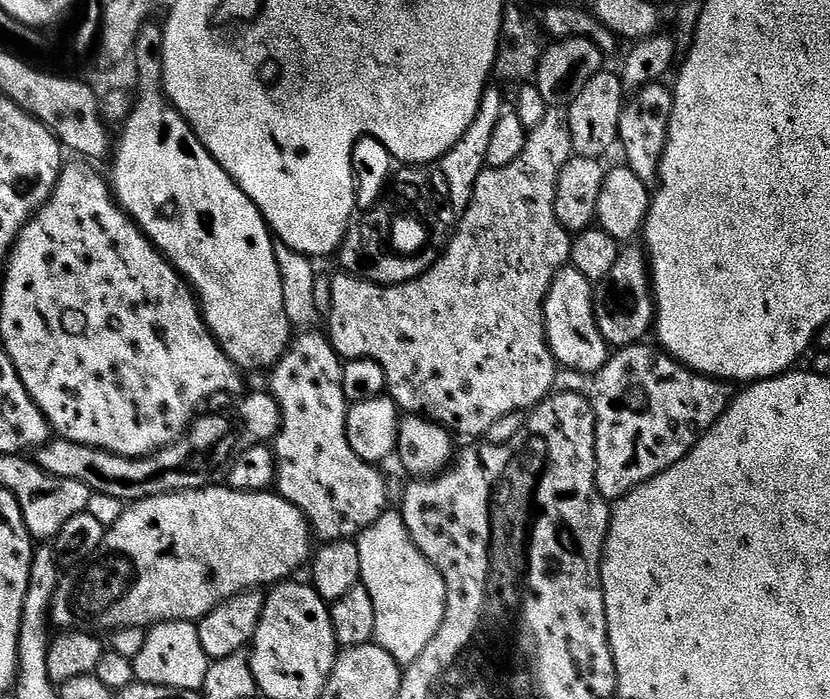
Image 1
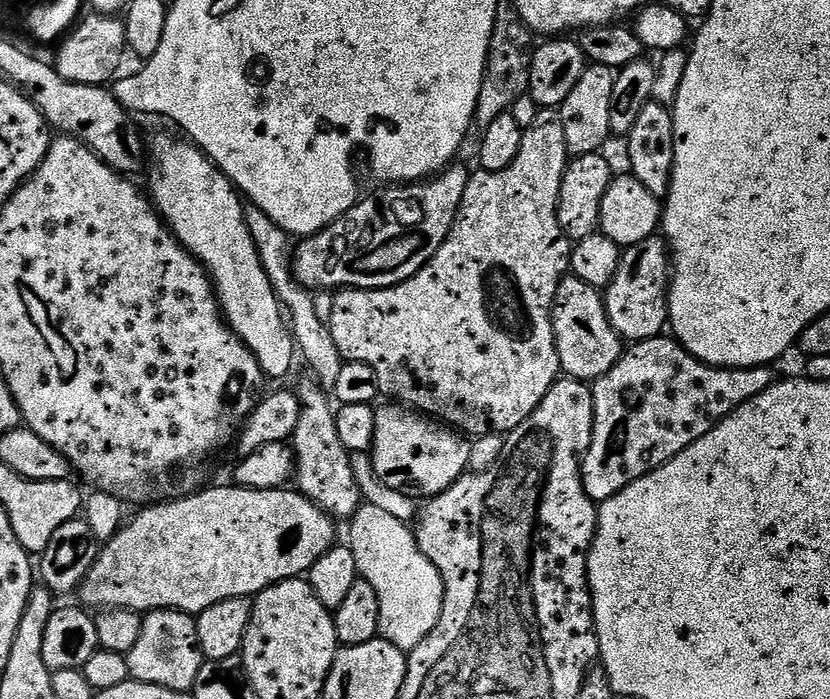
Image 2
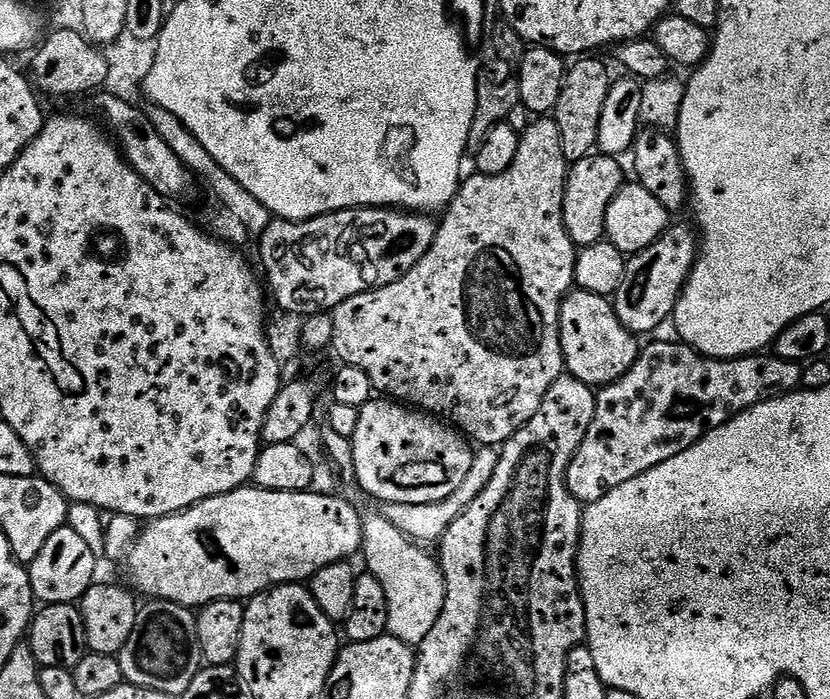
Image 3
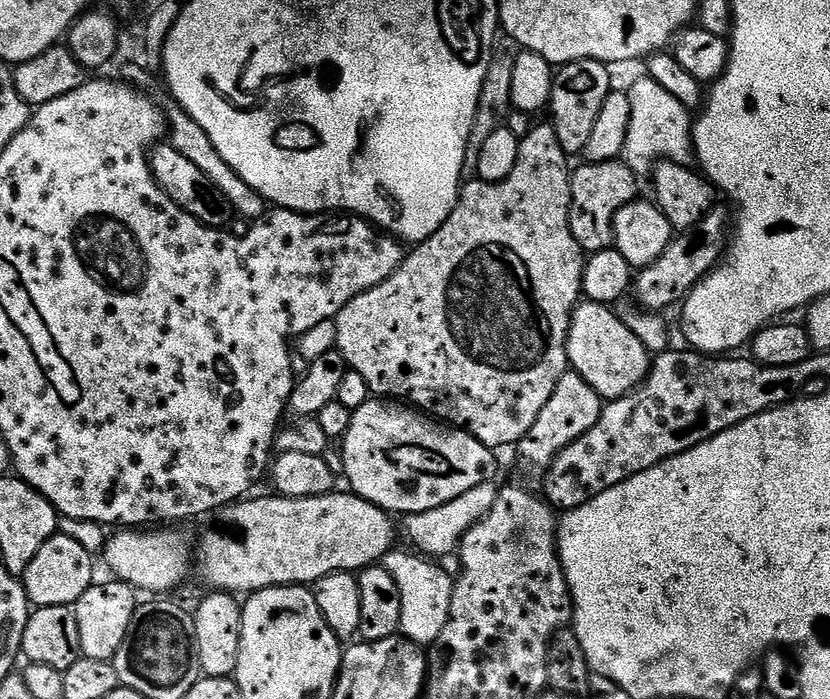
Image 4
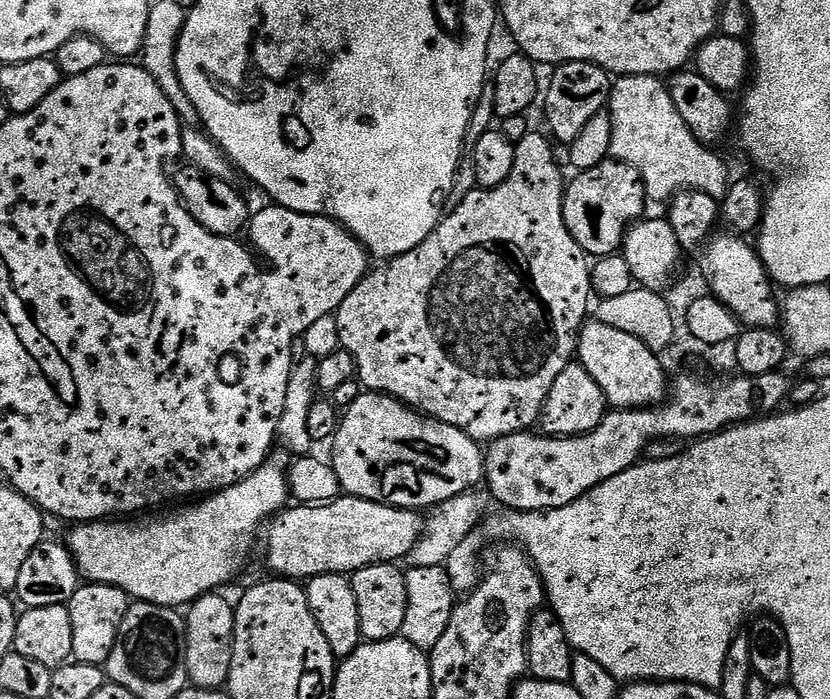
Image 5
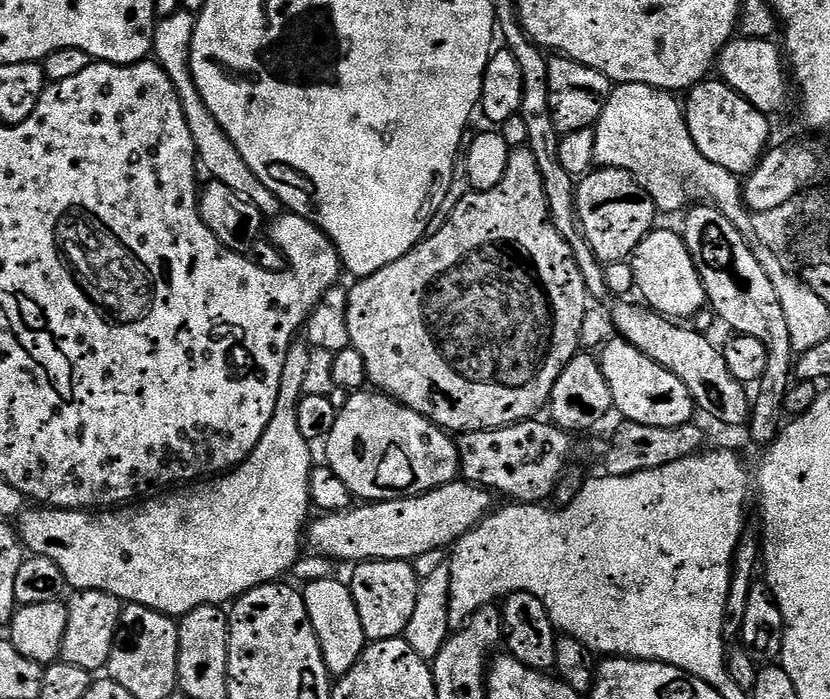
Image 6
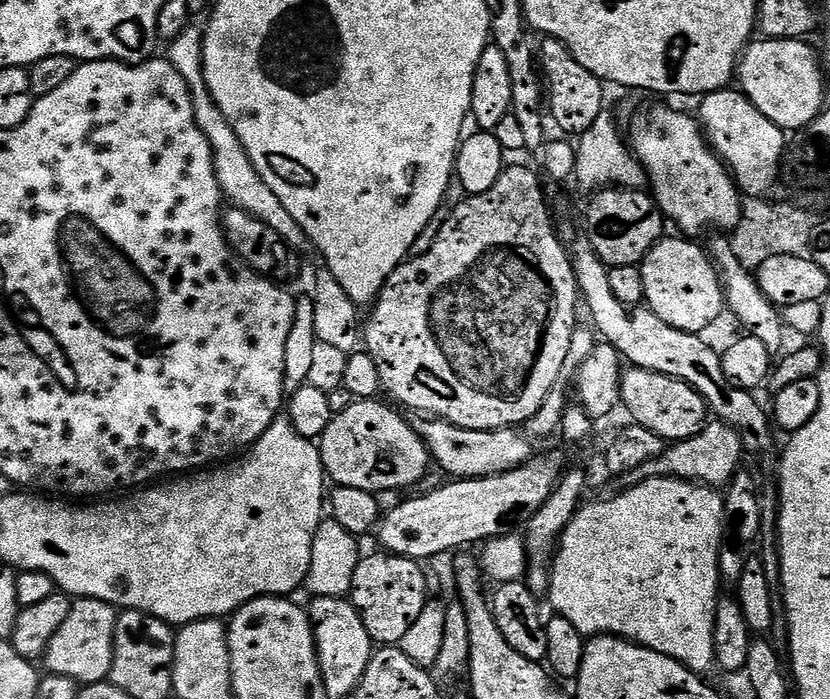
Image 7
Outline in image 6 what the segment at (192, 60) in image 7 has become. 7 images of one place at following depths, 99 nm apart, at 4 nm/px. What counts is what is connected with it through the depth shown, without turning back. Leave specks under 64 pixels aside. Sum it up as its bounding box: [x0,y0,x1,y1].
[152,10,282,217]

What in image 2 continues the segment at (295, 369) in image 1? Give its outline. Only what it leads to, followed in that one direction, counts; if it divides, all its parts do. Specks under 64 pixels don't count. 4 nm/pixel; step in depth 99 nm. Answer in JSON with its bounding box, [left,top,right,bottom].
[290,379,362,518]

